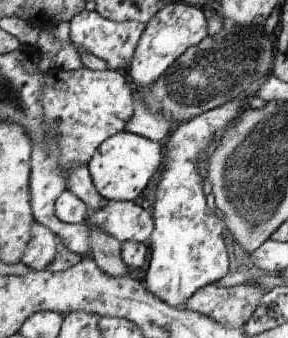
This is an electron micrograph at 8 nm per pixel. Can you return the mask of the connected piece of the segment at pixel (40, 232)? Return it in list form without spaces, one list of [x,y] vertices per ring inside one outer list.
[[[35,222],[32,227],[32,240],[21,262],[33,271],[45,271],[55,258],[57,243],[57,236],[49,227]]]

